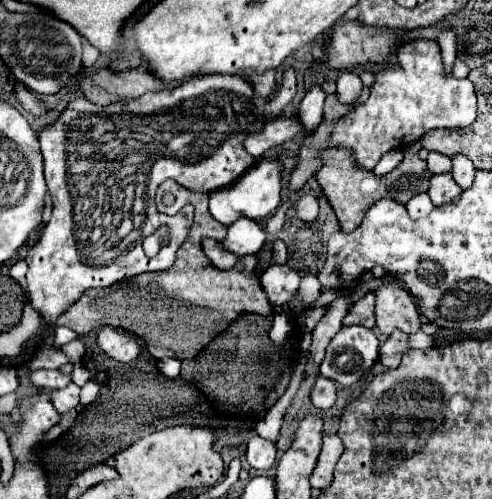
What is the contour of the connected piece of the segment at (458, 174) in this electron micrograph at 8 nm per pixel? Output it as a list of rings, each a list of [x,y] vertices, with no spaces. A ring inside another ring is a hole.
[[[456,155],[456,157],[452,157],[452,163],[454,163],[454,169],[452,169],[454,181],[462,187],[462,191],[470,189],[470,185],[474,183],[474,173],[476,173],[470,159],[464,159],[464,157]]]

